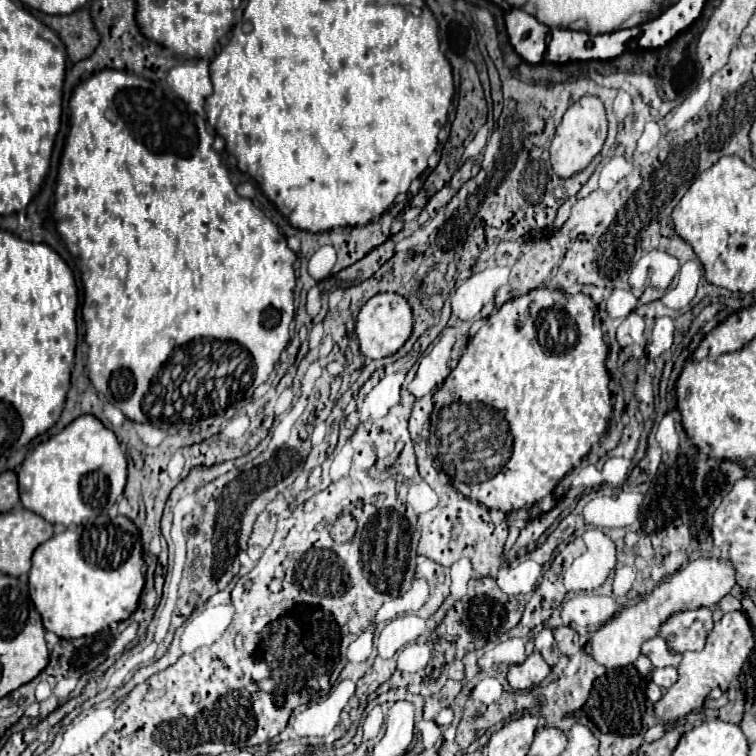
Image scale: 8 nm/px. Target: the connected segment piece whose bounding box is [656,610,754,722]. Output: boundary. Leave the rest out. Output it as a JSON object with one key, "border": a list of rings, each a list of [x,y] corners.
{"border":[[[742,610],[728,612],[720,622],[714,624],[708,634],[706,646],[700,652],[684,652],[682,662],[678,666],[678,682],[666,690],[662,700],[656,702],[656,716],[664,722],[678,720],[692,710],[700,708],[708,694],[720,686],[720,690],[728,690],[730,682],[738,676],[742,664],[748,660],[750,650],[754,648],[754,634],[750,622]]]}

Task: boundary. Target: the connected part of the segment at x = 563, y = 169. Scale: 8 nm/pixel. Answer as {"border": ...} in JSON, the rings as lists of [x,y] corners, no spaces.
{"border":[[[582,96],[566,110],[560,126],[556,128],[556,136],[550,144],[550,164],[554,174],[560,178],[568,178],[582,172],[602,150],[606,134],[608,134],[608,120],[604,104],[596,96]]]}

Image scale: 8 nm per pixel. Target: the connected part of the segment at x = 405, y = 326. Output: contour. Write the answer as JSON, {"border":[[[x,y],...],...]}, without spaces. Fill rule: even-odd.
{"border":[[[376,294],[360,310],[356,320],[356,334],[360,340],[360,354],[364,358],[386,358],[396,354],[412,336],[414,316],[410,304],[400,294]]]}

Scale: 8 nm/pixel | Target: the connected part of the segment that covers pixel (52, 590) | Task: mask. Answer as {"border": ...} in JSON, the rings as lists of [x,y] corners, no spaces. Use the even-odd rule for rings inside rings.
{"border":[[[98,516],[82,526],[70,526],[34,550],[30,570],[30,598],[42,616],[44,628],[64,640],[92,636],[114,622],[128,620],[140,606],[144,590],[144,548],[140,532],[126,516]]]}

